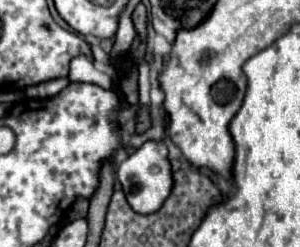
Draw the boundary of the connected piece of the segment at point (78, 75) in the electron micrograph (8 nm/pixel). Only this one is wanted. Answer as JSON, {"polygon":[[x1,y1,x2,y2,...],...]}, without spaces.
{"polygon":[[79,55,79,58,75,58,71,62,71,70,69,70,69,80,71,82,93,82,93,84,99,84,103,88,111,88,113,82,107,74,103,74,99,70,99,66,95,65,85,55]]}

